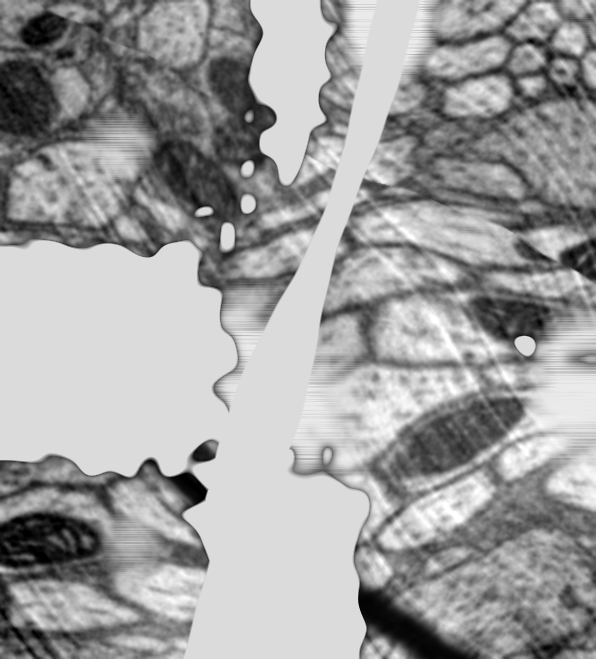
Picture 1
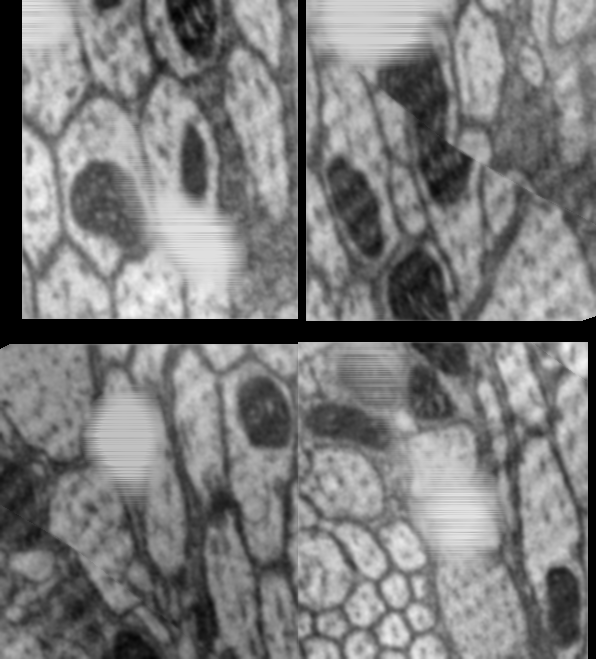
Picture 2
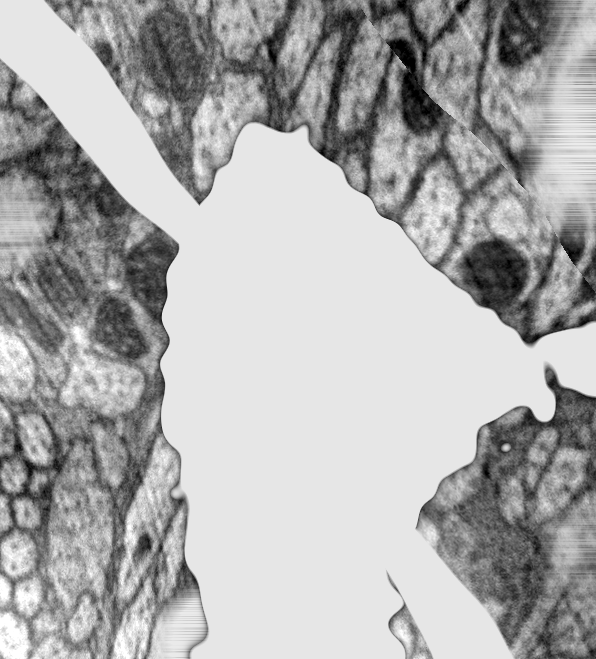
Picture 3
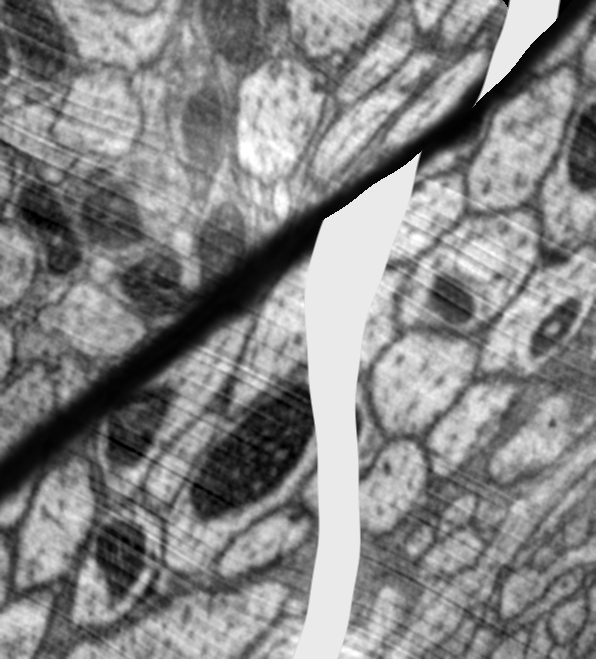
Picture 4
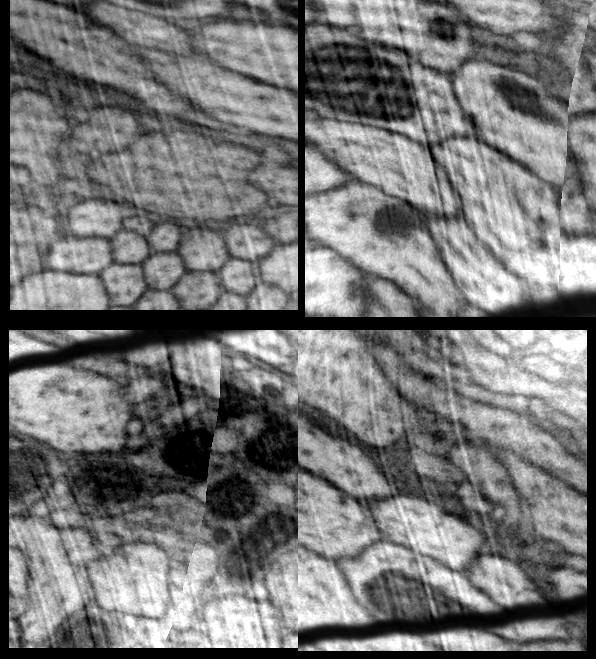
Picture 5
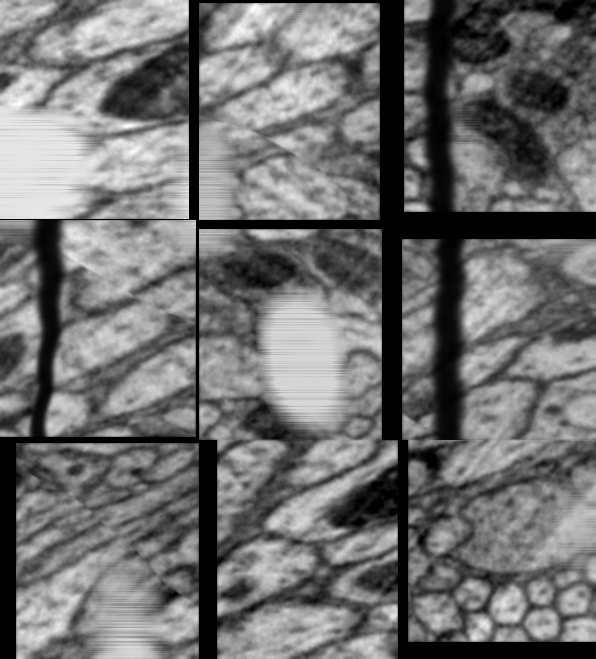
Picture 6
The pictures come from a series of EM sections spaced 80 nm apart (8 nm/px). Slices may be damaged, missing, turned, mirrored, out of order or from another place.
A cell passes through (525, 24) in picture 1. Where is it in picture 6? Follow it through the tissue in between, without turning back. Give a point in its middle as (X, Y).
(579, 635)

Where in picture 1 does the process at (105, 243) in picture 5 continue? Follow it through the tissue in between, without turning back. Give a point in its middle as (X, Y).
(460, 60)

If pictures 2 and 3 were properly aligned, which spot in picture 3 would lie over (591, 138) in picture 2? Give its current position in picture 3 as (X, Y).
(548, 607)

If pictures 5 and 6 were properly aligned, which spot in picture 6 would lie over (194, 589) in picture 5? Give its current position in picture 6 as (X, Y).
(587, 193)

